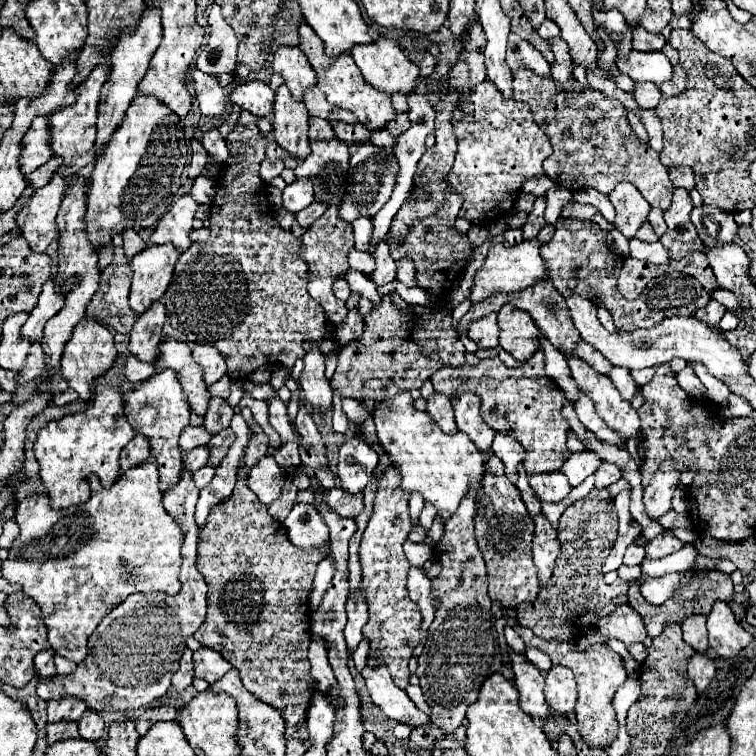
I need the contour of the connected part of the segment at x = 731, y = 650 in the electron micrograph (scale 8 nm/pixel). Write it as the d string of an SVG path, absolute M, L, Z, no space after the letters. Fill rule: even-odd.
M716 601L710 615L708 615L708 643L710 649L724 659L736 657L748 643L752 641L752 635L742 629L728 603Z

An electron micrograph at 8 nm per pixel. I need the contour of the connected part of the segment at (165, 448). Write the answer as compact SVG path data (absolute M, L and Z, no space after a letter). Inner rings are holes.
M166 369L162 373L152 375L152 379L136 385L136 389L132 393L128 393L124 413L126 413L126 419L132 425L132 429L138 429L138 433L148 439L152 457L158 465L160 491L166 493L168 489L172 489L176 485L176 481L180 481L182 451L178 447L178 437L190 421L190 407L186 403L180 381L176 381L176 373L172 369Z

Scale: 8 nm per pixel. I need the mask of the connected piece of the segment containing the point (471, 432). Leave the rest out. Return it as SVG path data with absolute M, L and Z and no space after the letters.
M462 393L456 397L450 397L452 407L454 407L454 417L456 417L456 425L458 431L466 433L480 451L488 453L488 449L492 447L492 437L494 431L482 421L478 409L480 409L480 397L472 395L472 393Z

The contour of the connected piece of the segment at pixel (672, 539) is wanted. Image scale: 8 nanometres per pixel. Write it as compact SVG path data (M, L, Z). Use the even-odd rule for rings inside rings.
M666 531L666 533L658 535L656 539L652 539L650 543L646 543L646 557L648 559L662 559L670 553L680 551L682 547L684 547L684 543L676 535L672 535L670 531Z

